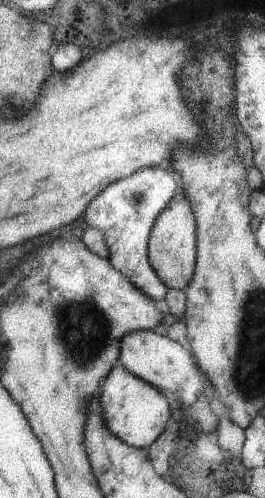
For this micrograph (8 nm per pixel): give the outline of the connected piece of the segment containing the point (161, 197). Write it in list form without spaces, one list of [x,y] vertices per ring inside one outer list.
[[[148,167],[129,177],[113,182],[106,187],[90,204],[85,213],[89,226],[101,228],[107,236],[112,264],[129,276],[129,279],[152,300],[163,304],[169,286],[157,275],[150,262],[149,242],[154,225],[161,212],[165,211],[177,195],[177,181],[173,169]]]

